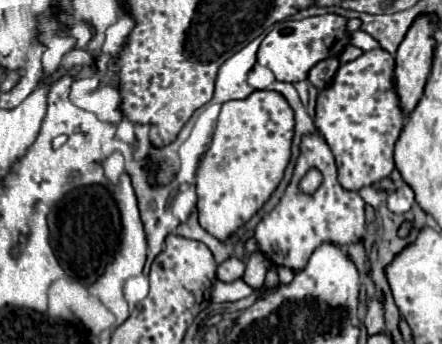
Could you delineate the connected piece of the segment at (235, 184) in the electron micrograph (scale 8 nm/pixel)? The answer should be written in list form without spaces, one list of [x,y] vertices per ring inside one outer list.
[[[253,90],[243,100],[221,106],[215,132],[197,170],[199,224],[217,240],[227,240],[271,198],[291,160],[295,116],[283,94]]]

